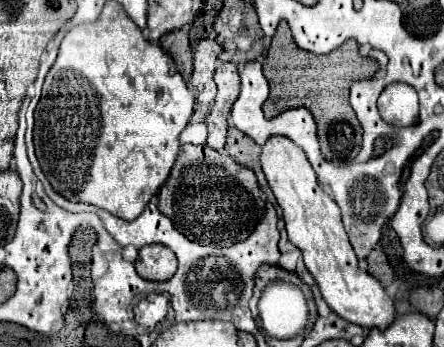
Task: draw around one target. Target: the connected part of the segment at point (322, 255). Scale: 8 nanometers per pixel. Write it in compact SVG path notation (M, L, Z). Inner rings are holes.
M275 135L263 145L261 165L267 183L283 209L289 241L301 249L305 267L319 283L321 295L331 311L361 327L385 329L395 319L393 299L385 293L383 285L369 275L369 271L359 269L357 255L341 223L341 211L337 203L319 189L317 175L305 159L305 151L301 151L301 147L297 147L291 139Z

